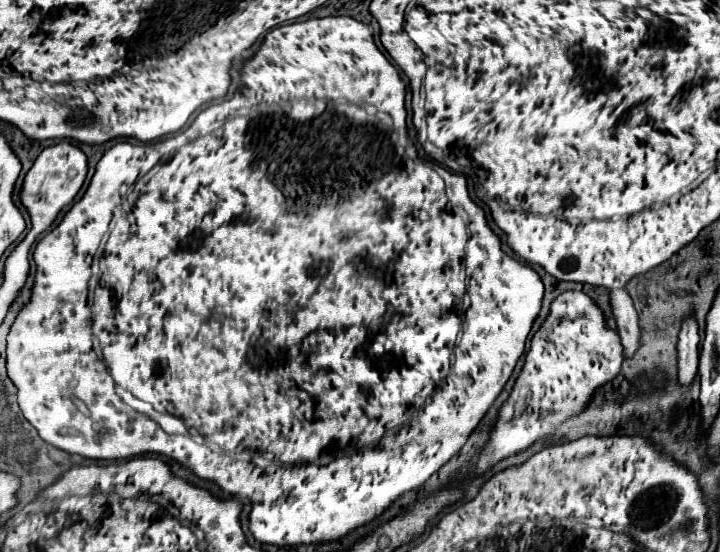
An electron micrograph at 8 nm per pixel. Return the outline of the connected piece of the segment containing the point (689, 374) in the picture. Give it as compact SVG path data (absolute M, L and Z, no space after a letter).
M693 318L685 320L681 334L679 334L679 344L677 344L677 380L681 386L689 386L695 380L699 366L699 334L697 334L697 324Z

